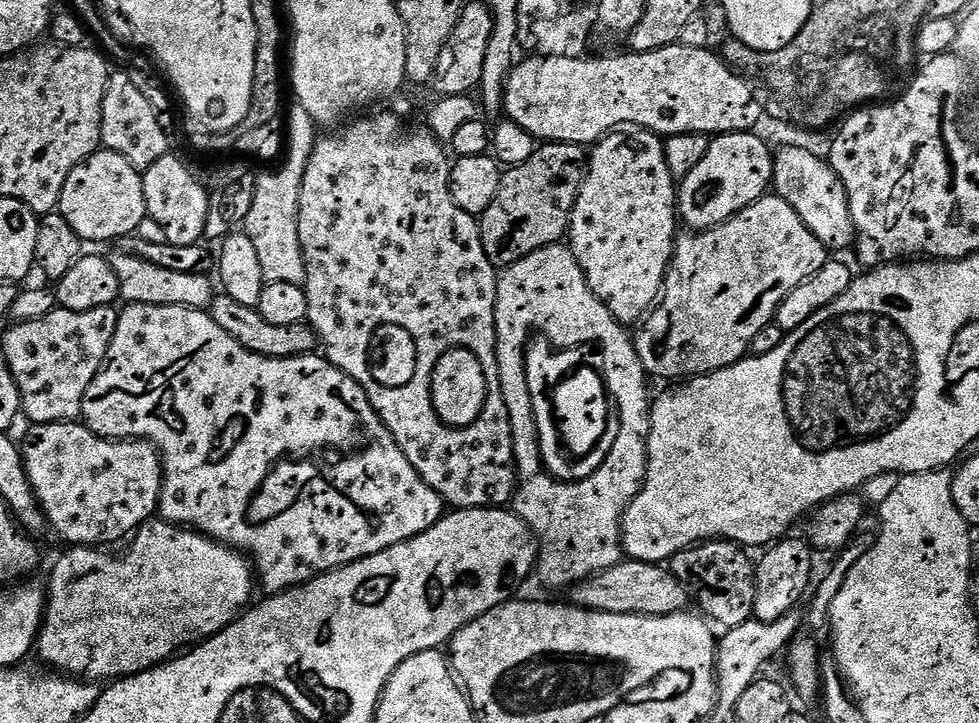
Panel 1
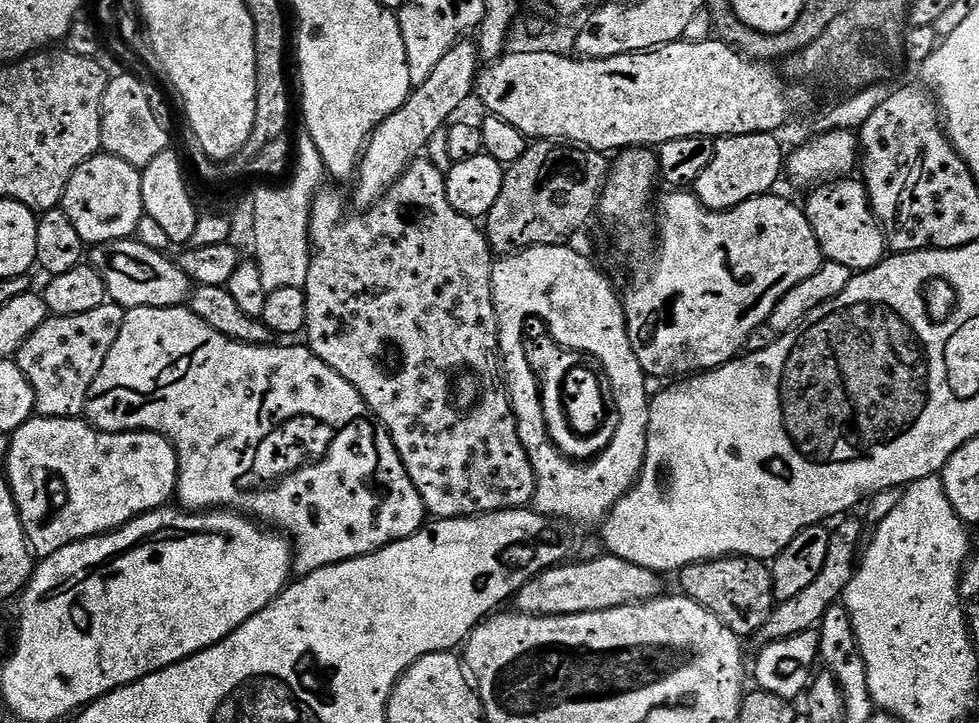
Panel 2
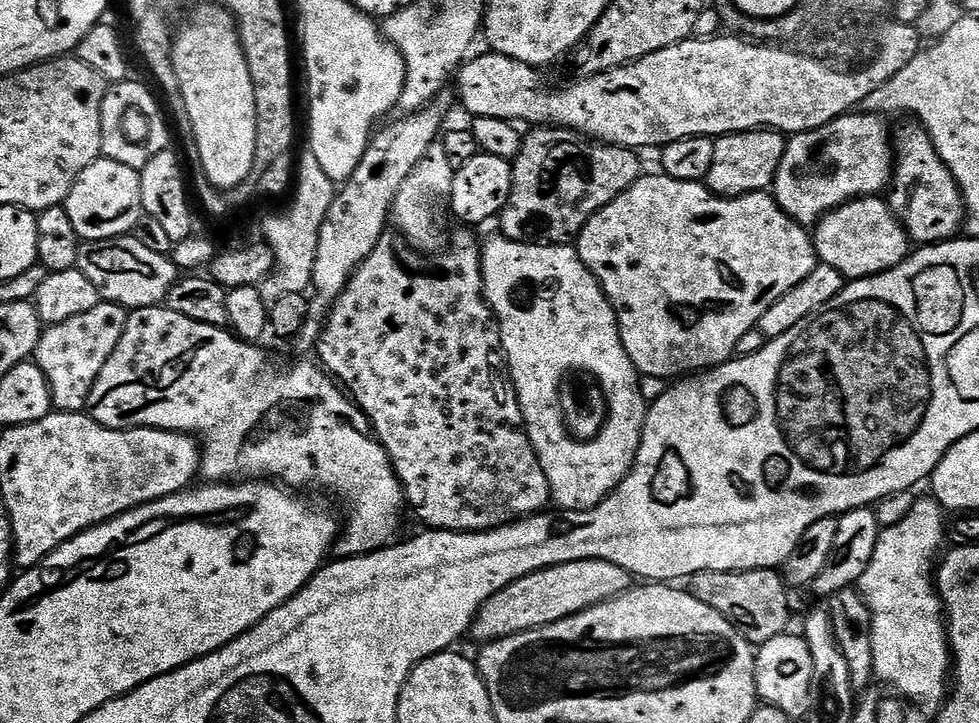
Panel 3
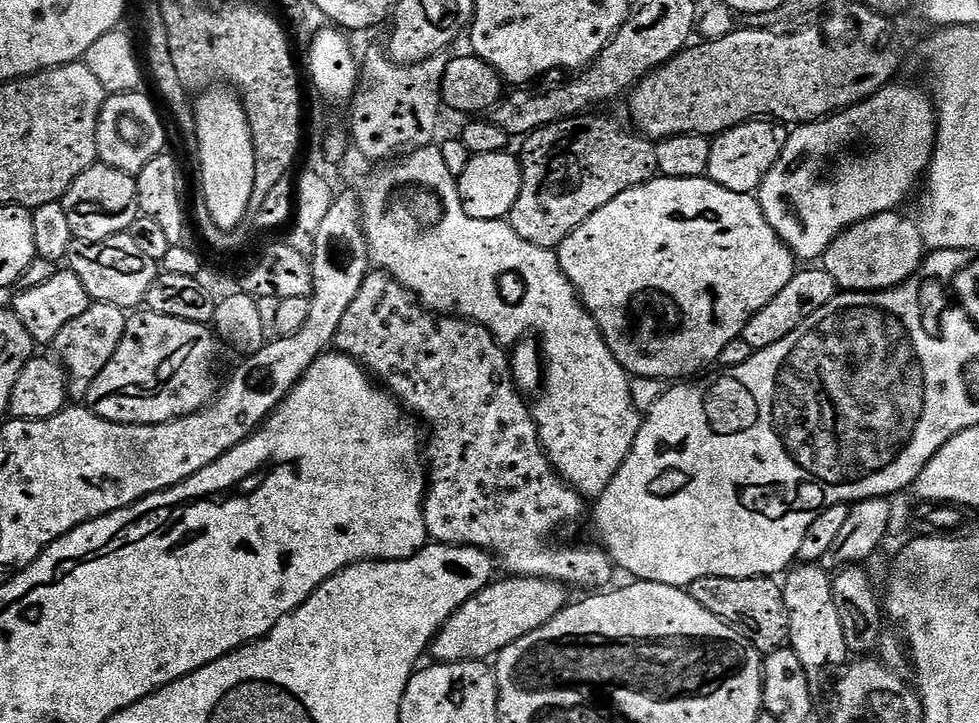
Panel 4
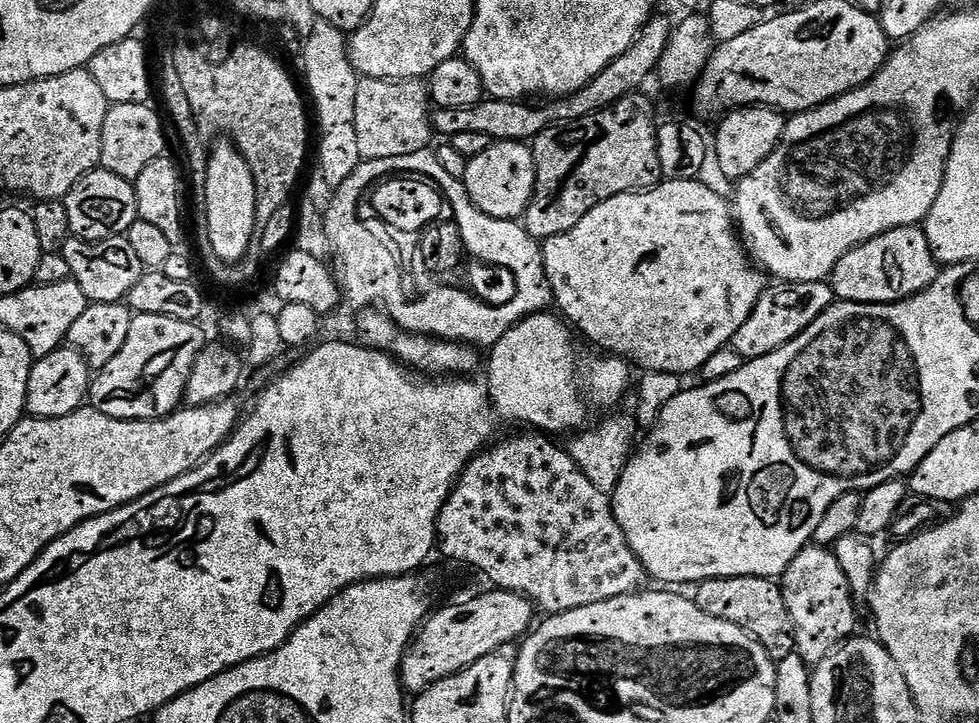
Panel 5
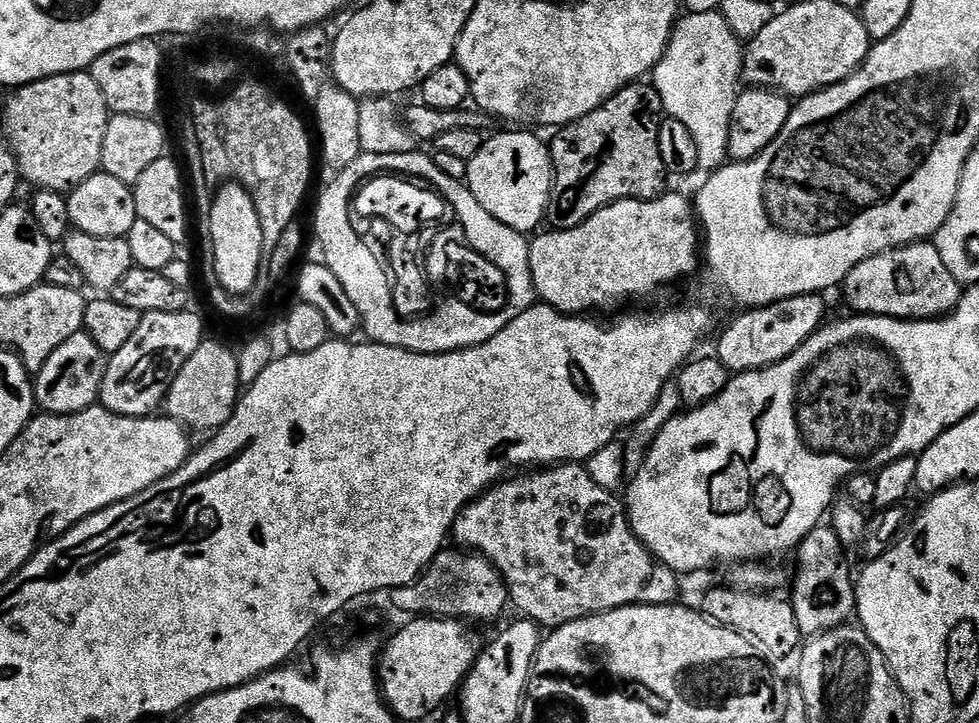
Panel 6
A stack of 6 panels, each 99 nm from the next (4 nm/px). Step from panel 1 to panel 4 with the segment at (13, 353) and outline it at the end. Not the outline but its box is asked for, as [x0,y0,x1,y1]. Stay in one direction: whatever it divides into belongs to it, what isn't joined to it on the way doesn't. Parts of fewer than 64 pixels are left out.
[51,302,128,402]

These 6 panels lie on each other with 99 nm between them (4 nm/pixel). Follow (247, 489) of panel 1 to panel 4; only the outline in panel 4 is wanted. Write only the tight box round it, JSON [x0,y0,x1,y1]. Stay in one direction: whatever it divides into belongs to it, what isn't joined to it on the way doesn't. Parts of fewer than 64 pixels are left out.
[87,310,218,424]

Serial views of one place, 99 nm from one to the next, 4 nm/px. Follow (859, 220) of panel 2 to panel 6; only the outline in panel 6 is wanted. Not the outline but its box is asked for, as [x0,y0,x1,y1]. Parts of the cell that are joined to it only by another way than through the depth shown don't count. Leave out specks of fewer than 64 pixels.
[843,242,962,320]

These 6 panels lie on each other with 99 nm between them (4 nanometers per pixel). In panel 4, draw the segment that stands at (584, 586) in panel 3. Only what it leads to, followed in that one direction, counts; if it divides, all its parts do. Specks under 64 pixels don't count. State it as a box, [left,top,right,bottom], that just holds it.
[430,575,570,664]

